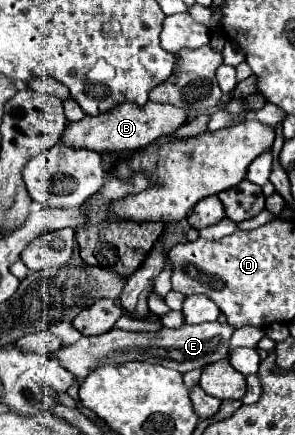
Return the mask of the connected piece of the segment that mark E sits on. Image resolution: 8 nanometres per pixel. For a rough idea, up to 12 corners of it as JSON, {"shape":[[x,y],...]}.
{"shape":[[231,325],[113,327],[53,353],[75,377],[101,365],[179,373],[227,357]]}

